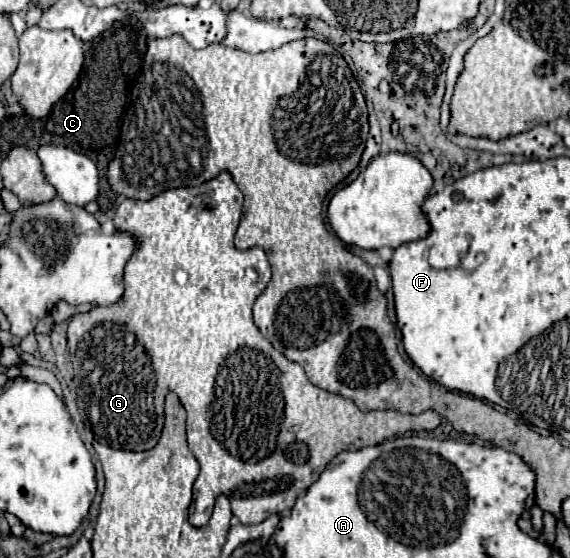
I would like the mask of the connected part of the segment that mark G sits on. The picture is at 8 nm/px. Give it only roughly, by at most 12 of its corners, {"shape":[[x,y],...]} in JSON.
{"shape":[[230,173],[124,199],[120,303],[68,323],[82,423],[148,451],[164,397],[189,522],[290,511],[362,413],[262,337]]}

